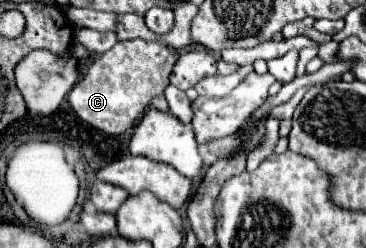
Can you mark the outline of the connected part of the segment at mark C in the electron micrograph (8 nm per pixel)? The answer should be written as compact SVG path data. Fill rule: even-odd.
M143 39L119 41L107 53L93 57L83 77L71 89L69 103L91 127L107 135L123 135L151 107L151 101L163 95L177 57L177 51L161 43L149 43Z

